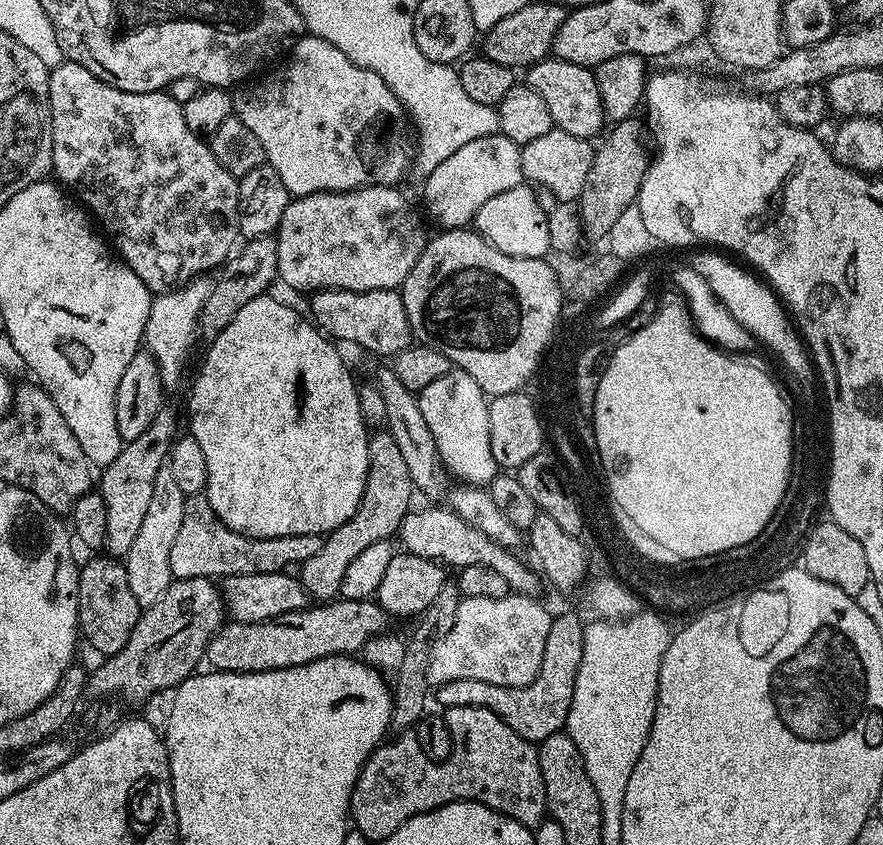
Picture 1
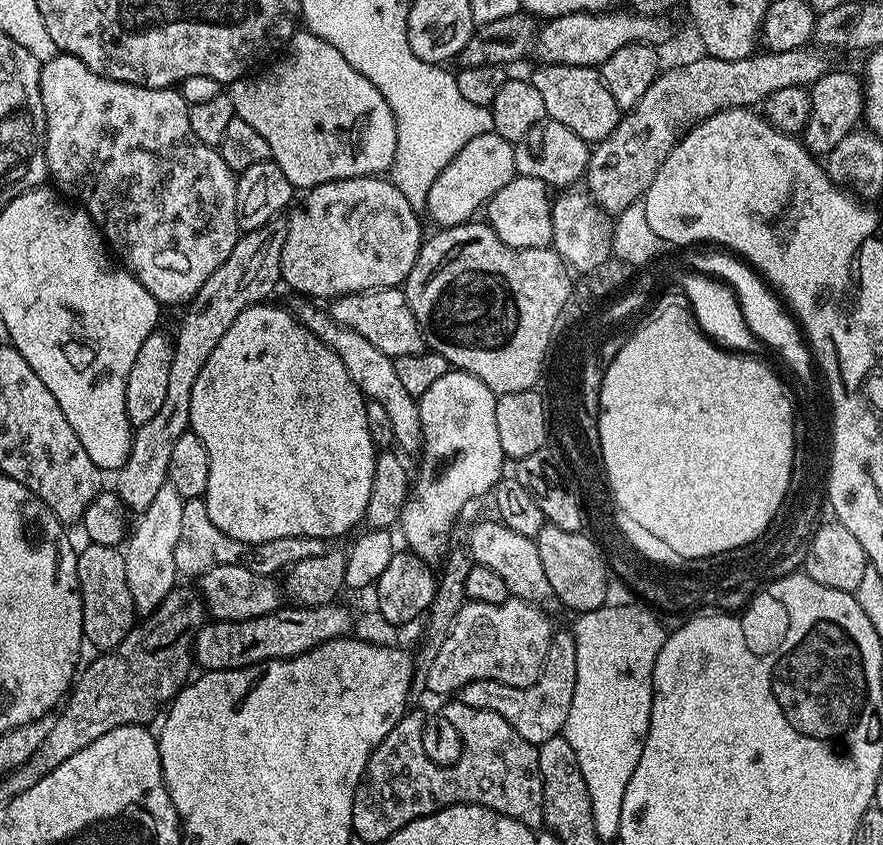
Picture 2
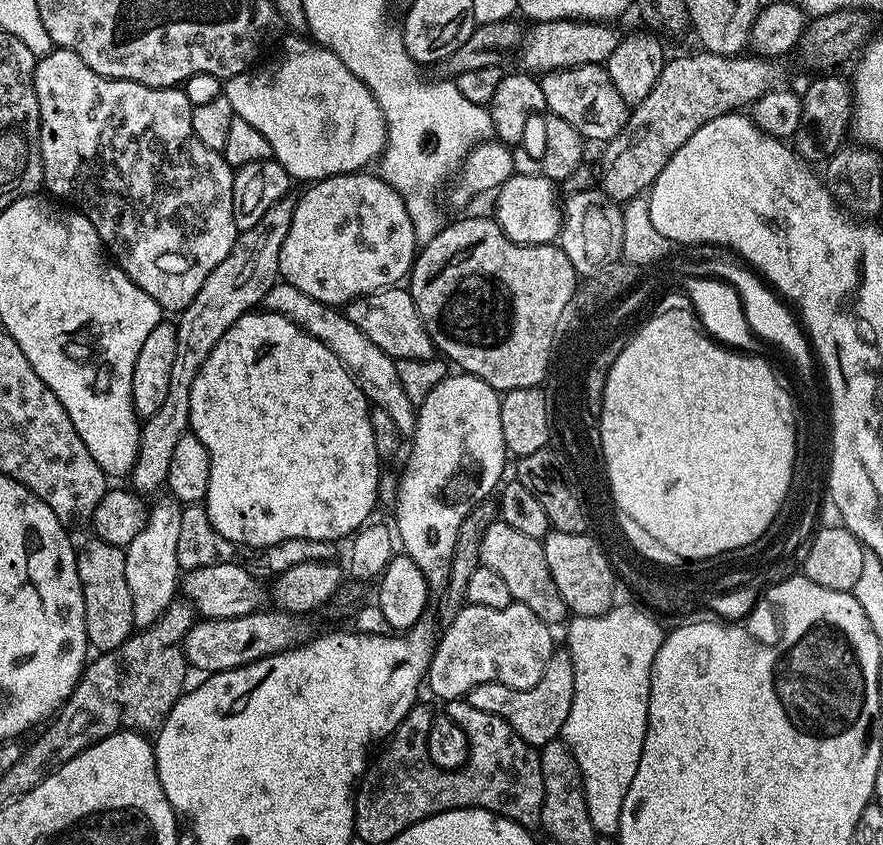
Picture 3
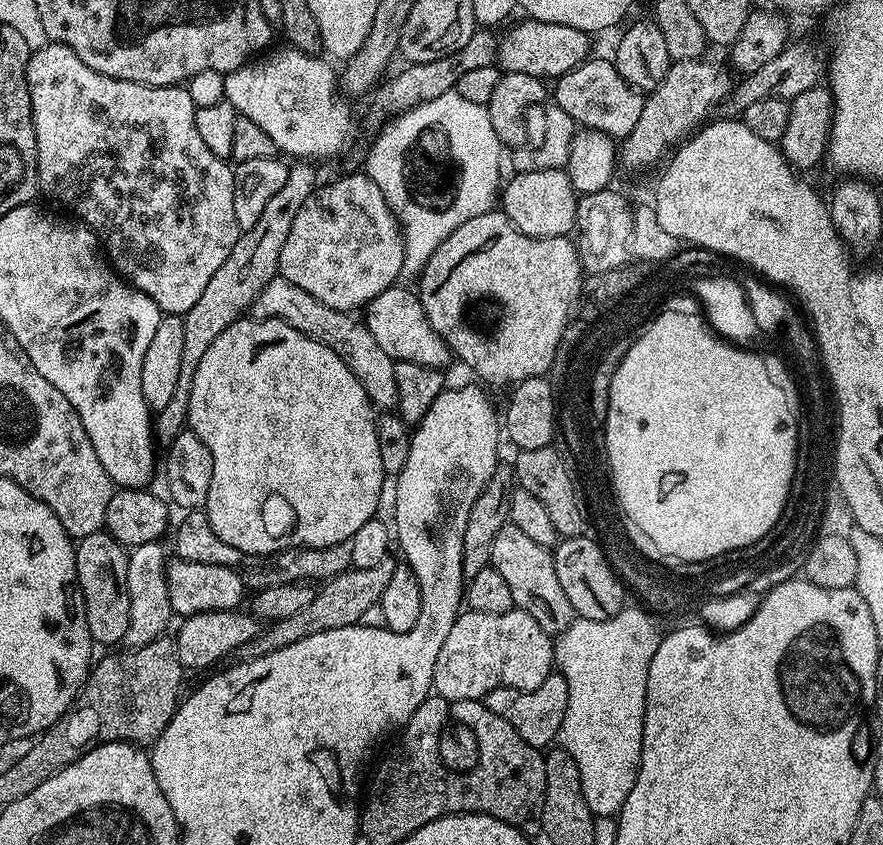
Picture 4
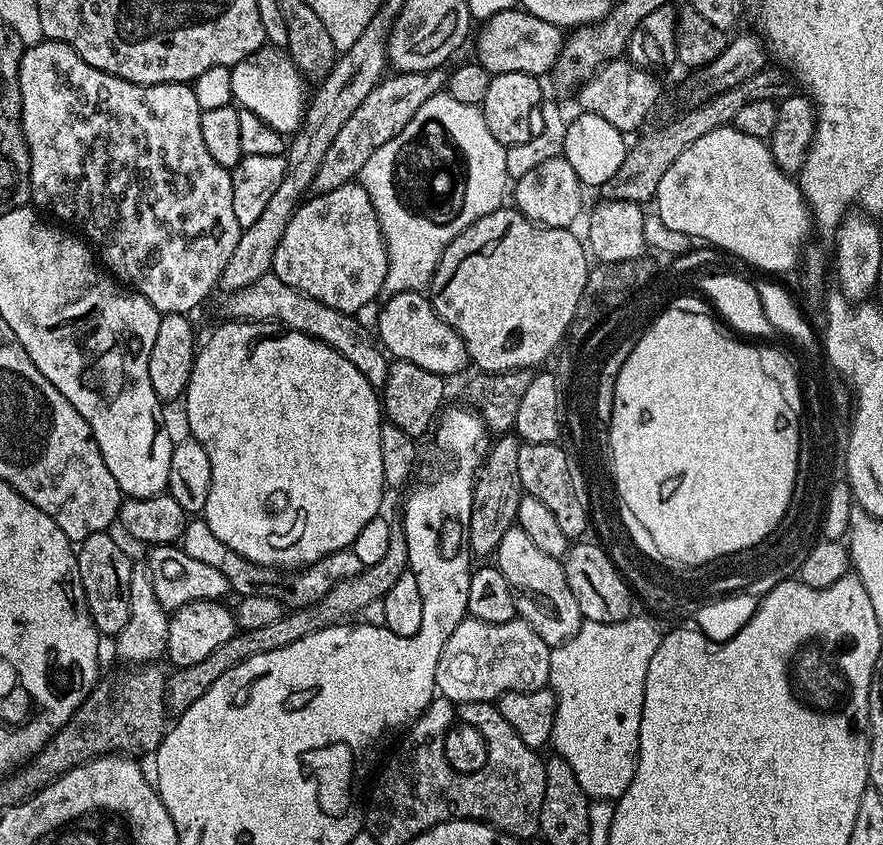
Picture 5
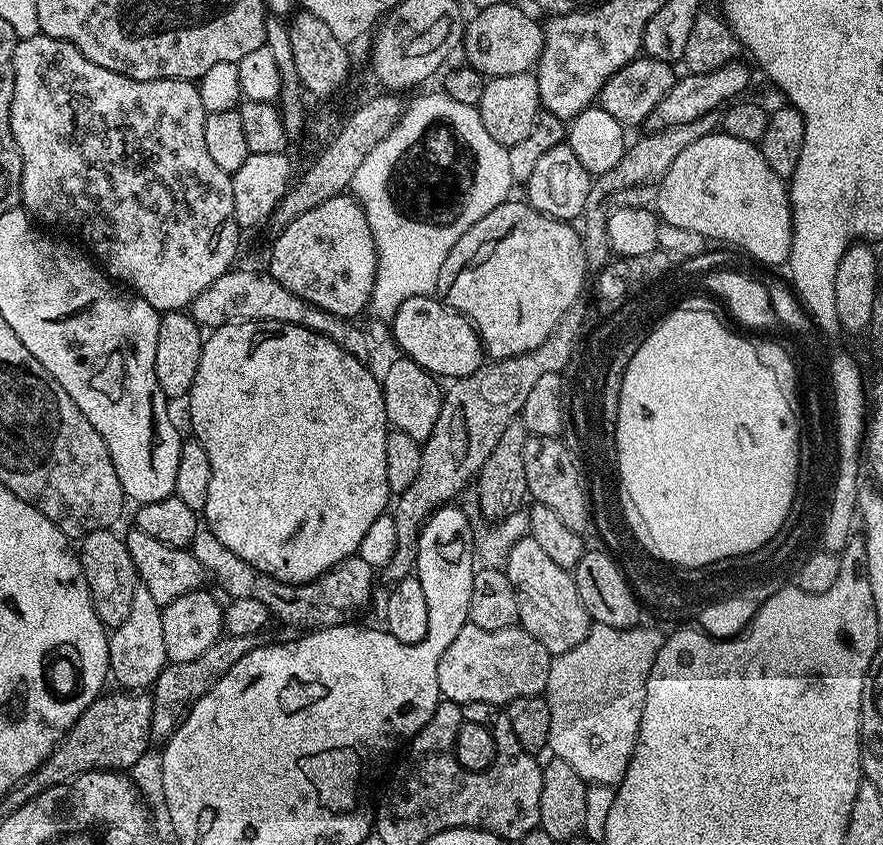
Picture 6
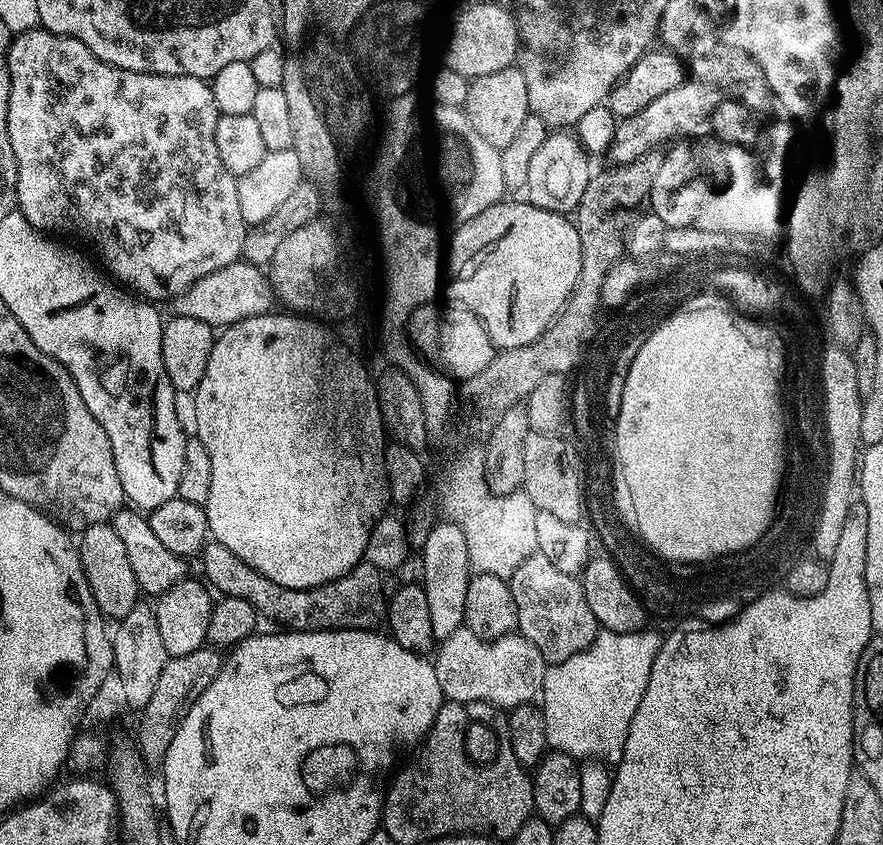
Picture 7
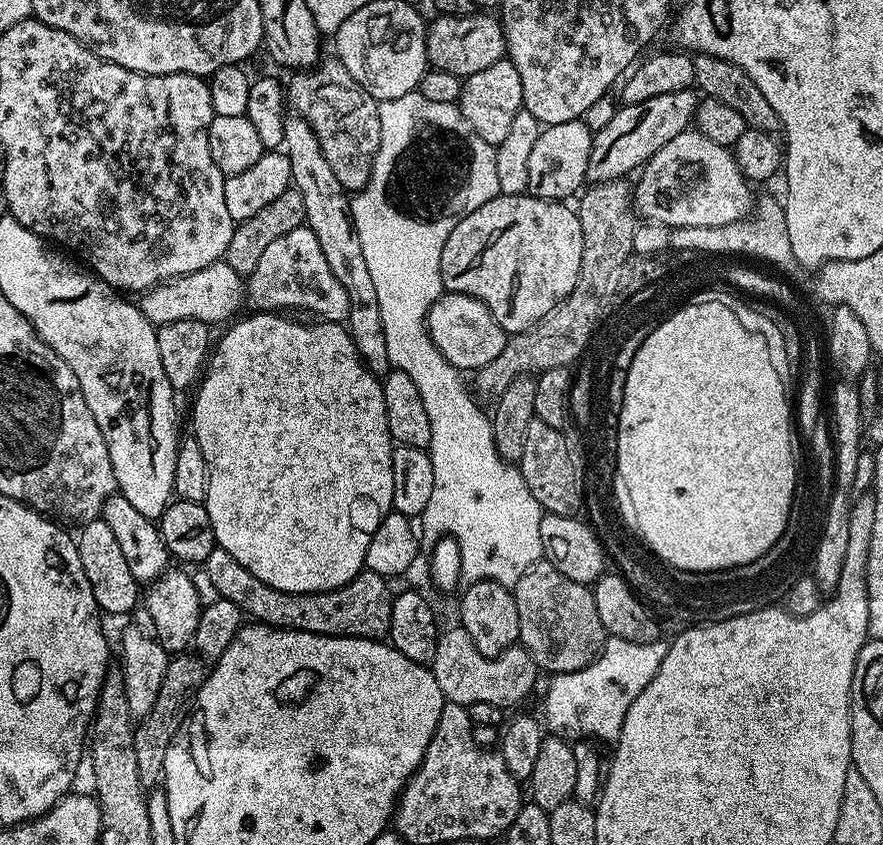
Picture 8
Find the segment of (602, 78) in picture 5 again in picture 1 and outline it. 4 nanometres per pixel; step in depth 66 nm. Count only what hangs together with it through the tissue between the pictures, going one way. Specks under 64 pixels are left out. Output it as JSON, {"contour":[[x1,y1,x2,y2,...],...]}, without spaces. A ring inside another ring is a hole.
{"contour":[[545,58,531,64,526,69,526,76,526,86,534,90,534,94,541,96,542,102,546,102,546,110,550,110,550,118,555,127,583,140,592,140,601,135,600,127,605,127,606,121,593,69,583,68,565,60]]}

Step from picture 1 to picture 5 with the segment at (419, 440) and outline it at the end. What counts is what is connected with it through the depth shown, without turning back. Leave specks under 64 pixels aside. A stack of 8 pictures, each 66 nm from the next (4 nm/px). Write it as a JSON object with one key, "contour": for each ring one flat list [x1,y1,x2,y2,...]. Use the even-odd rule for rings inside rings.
{"contour":[[272,271,258,278,258,282,250,282,250,286,227,293,223,298,224,312,228,315,225,317,229,321,271,322,326,342,326,346,338,350,342,358,350,358,350,363,358,366,362,374,366,374,366,382,370,382,372,388,383,389,390,360,378,343,373,329,369,325,367,328,359,320,359,315,334,310,334,306,326,306,326,302,318,302,318,298,310,298,310,294,302,294,302,290,294,286,286,286,286,282,282,282,282,278,278,278]]}

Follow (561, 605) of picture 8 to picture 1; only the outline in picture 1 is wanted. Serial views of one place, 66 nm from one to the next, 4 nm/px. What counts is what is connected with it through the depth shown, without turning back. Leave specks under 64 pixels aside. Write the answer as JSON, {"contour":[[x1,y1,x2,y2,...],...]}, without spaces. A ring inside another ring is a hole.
{"contour":[[424,508,421,512,410,510,400,523,398,541,405,553,410,556,421,556,427,560,443,562,445,565,453,564,456,570,466,566,478,566,485,564,490,566,490,570,498,570,502,578,506,578,509,589,513,593,521,596,535,597,539,590,542,580,535,571,531,572,522,561,516,557,517,553,511,548,504,548,501,544,496,544,482,530,470,526,456,515,450,508],[445,560,445,561,444,561],[448,563,448,564,447,564],[536,576,537,577,536,577]]}

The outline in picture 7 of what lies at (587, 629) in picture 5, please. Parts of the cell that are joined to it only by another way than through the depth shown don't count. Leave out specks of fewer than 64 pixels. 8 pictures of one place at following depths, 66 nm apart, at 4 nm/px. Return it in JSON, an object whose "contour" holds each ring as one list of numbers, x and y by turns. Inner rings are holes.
{"contour":[[641,630,638,632,606,632,597,631,594,642,586,650,582,650,578,654,574,654,574,658,566,658,566,662,558,662,557,664,548,664,544,669,544,690,542,693,542,707,544,709,544,721,546,722,546,738,551,751,565,752,567,756,572,756,577,762,585,762,584,760,612,760,619,761,624,743,628,737,630,730,630,722,634,718,634,714,638,710,638,706,642,702,642,694,646,694,646,686,650,682,650,674,654,666,654,658,660,649,661,633,648,632,649,630]]}

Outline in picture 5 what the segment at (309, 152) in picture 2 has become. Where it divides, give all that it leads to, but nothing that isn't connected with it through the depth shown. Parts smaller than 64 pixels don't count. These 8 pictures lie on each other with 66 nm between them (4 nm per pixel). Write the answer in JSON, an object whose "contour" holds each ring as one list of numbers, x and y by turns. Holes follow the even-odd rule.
{"contour":[[265,46,250,54,242,62,233,64,230,90,232,99,245,112,258,114,266,126,272,126,281,134,295,134,304,123,310,92,304,89,306,77,287,51]]}

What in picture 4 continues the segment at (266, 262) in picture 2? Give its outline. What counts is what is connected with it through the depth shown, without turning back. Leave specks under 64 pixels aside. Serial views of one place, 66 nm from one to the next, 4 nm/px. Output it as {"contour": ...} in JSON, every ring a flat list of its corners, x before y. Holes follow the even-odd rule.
{"contour":[[303,158,288,164,282,190,278,190,278,194,270,198,270,203,266,205,266,210,262,210,258,222,241,231,234,242,234,250,230,250,230,258,226,258,226,262,218,266,218,271,214,278,210,278,206,290,202,290,198,302,194,302,194,306,190,306,190,310,184,313,182,370,178,374,178,387,174,389,174,398,170,398,167,406,162,406,162,410,154,416,154,436,161,445,167,446,178,433,185,431,194,370,198,370,198,362,202,362,206,350,214,343,214,338,218,338,218,334,222,334,226,326,241,319,251,309,266,282,278,275,282,245,290,235,290,226,294,226,294,218,298,215,298,210,302,210,306,198,310,198,310,194,318,187,316,168,315,163]]}

